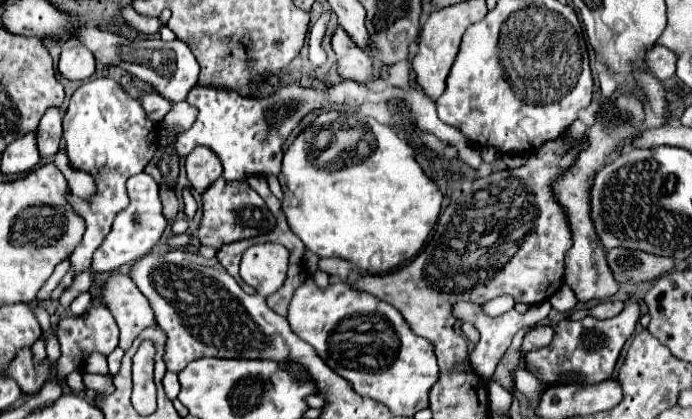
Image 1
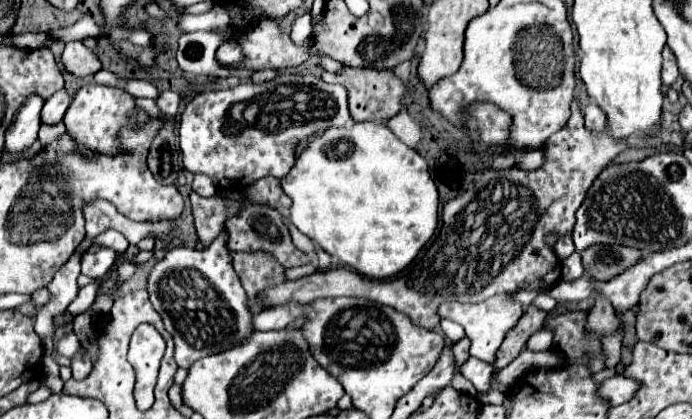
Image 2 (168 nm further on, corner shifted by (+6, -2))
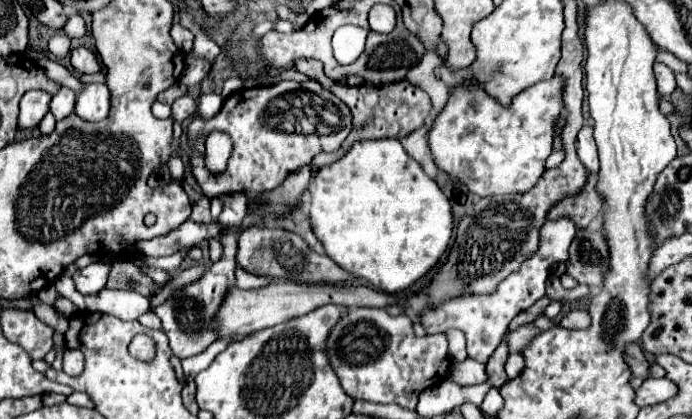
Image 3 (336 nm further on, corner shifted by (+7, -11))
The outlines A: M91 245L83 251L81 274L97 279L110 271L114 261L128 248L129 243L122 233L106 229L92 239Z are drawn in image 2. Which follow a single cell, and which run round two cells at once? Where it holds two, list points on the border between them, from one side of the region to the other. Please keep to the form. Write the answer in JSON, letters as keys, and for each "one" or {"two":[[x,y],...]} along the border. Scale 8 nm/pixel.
{"A":{"two":[[92,246],[110,247],[119,254]]}}

